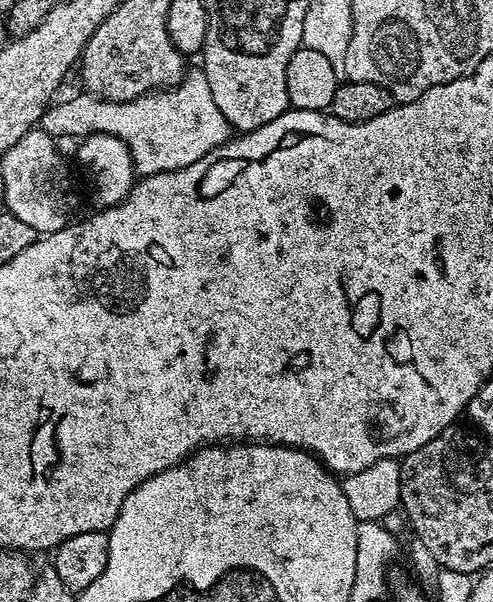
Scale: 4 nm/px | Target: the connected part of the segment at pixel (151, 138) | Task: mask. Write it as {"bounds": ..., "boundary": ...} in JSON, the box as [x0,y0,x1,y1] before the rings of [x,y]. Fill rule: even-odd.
{"bounds":[42,69,233,176],"boundary":[[[202,69],[188,70],[175,87],[150,91],[147,95],[129,101],[109,101],[102,99],[100,95],[82,94],[75,95],[72,99],[65,100],[64,103],[56,102],[48,107],[43,112],[42,130],[56,137],[62,137],[62,135],[79,135],[78,137],[112,135],[117,137],[125,141],[133,157],[133,165],[140,176],[185,169],[185,165],[193,165],[193,161],[201,161],[201,157],[205,157],[210,151],[226,143],[233,135],[229,121],[225,121],[225,113],[221,113],[221,109],[217,109],[217,105],[213,102],[213,92],[209,89],[209,81]]]}

